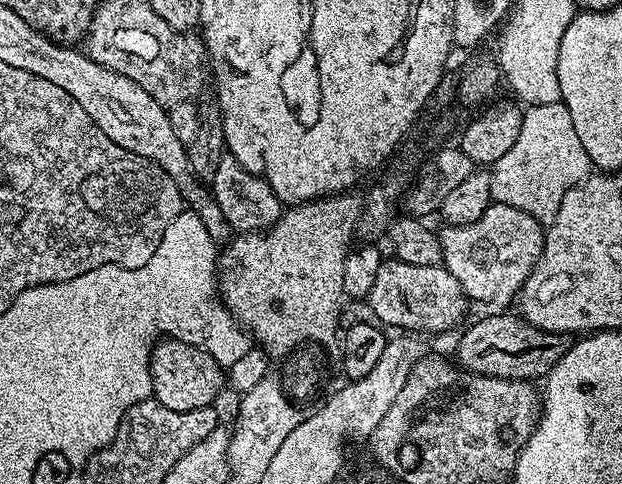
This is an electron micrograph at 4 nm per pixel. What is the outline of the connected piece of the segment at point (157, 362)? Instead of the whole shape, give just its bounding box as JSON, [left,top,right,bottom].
[148,338,226,412]

